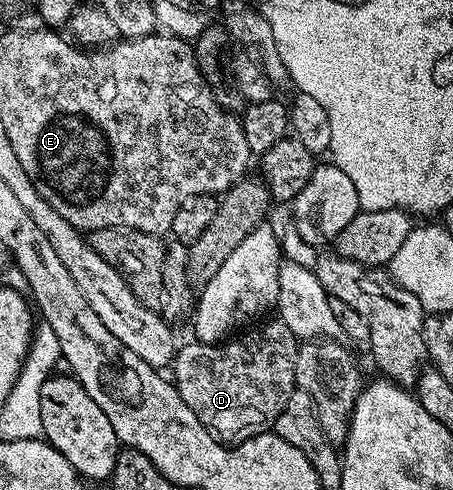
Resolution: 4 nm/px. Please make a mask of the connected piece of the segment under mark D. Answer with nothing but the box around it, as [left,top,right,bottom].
[173,321,299,445]

